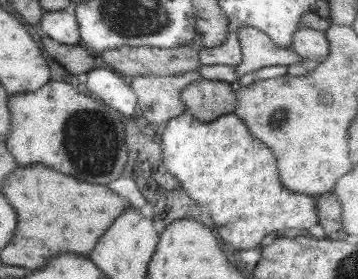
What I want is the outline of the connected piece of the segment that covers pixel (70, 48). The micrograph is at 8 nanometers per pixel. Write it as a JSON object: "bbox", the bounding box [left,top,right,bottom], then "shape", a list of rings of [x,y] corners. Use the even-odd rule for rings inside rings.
{"bbox":[37,34,95,74],"shape":[[[40,34],[37,37],[37,41],[48,52],[48,56],[54,58],[70,74],[88,72],[88,70],[94,68],[92,56],[95,55],[81,43],[76,45],[63,45],[47,37],[45,34]]]}

